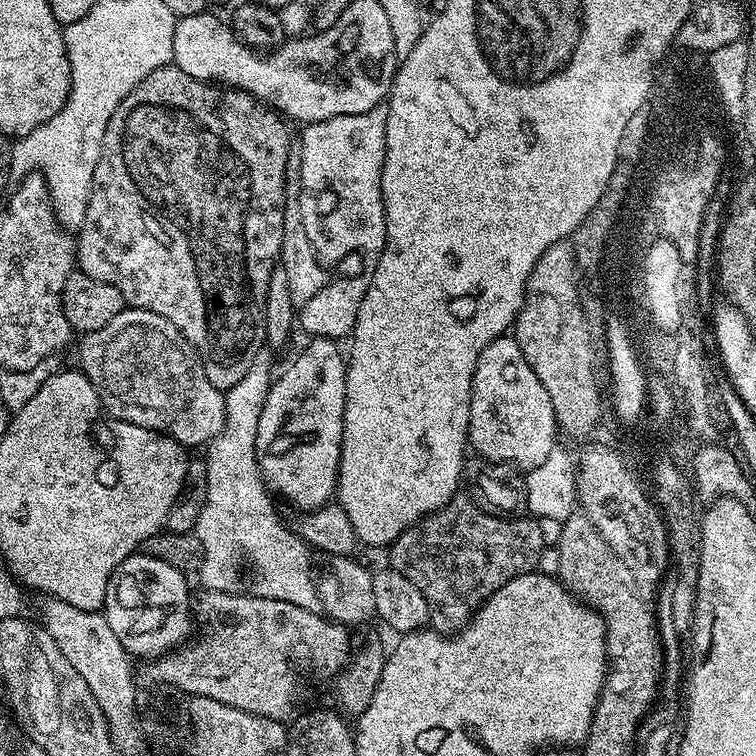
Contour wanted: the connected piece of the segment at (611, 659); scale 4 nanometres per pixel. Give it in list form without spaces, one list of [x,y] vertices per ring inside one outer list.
[[[582,514],[567,517],[562,526],[562,538],[555,545],[556,569],[555,575],[561,584],[576,597],[577,600],[596,609],[604,619],[606,630],[606,646],[608,647],[608,671],[604,681],[604,689],[600,691],[600,701],[588,731],[588,737],[582,745],[582,752],[634,752],[638,744],[638,733],[641,721],[653,707],[652,699],[658,696],[658,685],[661,683],[662,655],[661,641],[658,631],[657,617],[653,609],[647,608],[645,597],[632,596],[628,592],[628,584],[620,580],[620,568],[616,568],[616,555],[610,546],[598,534],[598,530]]]

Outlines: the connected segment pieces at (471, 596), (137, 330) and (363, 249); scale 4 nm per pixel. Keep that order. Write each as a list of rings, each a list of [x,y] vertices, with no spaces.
[[[457,494],[453,496],[452,499],[447,500],[438,511],[422,517],[417,524],[407,528],[407,530],[390,545],[387,549],[387,563],[398,574],[410,578],[410,582],[414,582],[414,586],[418,586],[418,590],[422,590],[422,598],[426,598],[426,606],[428,607],[428,624],[430,625],[431,631],[442,632],[445,634],[455,634],[460,632],[470,623],[470,621],[472,621],[472,617],[475,616],[478,609],[481,608],[481,606],[485,604],[495,592],[502,590],[502,586],[506,586],[506,582],[510,582],[519,576],[525,576],[527,572],[535,572],[541,567],[540,555],[546,551],[546,545],[542,538],[540,521],[536,518],[533,518],[533,520],[528,519],[529,518],[513,518],[507,520],[506,518],[498,518],[494,514],[486,514],[486,510],[482,510],[476,503],[474,503],[471,496],[467,494]]]
[[[128,306],[118,314],[118,318],[106,322],[102,330],[89,332],[81,340],[84,341],[80,344],[79,371],[92,383],[109,416],[161,432],[185,446],[207,445],[224,428],[224,392],[206,378],[200,355],[190,342],[186,342],[178,326],[170,326],[166,318],[150,310]]]
[[[381,106],[374,110],[366,110],[362,114],[346,114],[338,118],[330,118],[316,124],[316,244],[314,250],[321,264],[325,267],[340,266],[342,278],[331,279],[326,285],[330,296],[334,298],[334,304],[341,309],[340,328],[343,331],[351,331],[356,325],[358,306],[361,305],[362,298],[369,288],[370,278],[373,277],[374,270],[381,258],[381,252],[385,246],[385,210],[384,204],[380,200],[382,194],[382,166],[384,165],[384,151],[386,150],[386,118],[388,117],[387,107]]]

